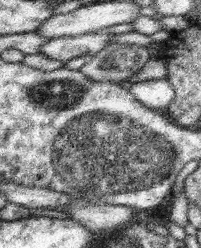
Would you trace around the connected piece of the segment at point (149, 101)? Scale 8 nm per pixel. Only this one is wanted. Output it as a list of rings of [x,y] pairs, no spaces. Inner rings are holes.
[[[166,79],[139,81],[133,83],[130,90],[143,106],[151,110],[165,110],[175,98],[175,90]]]

